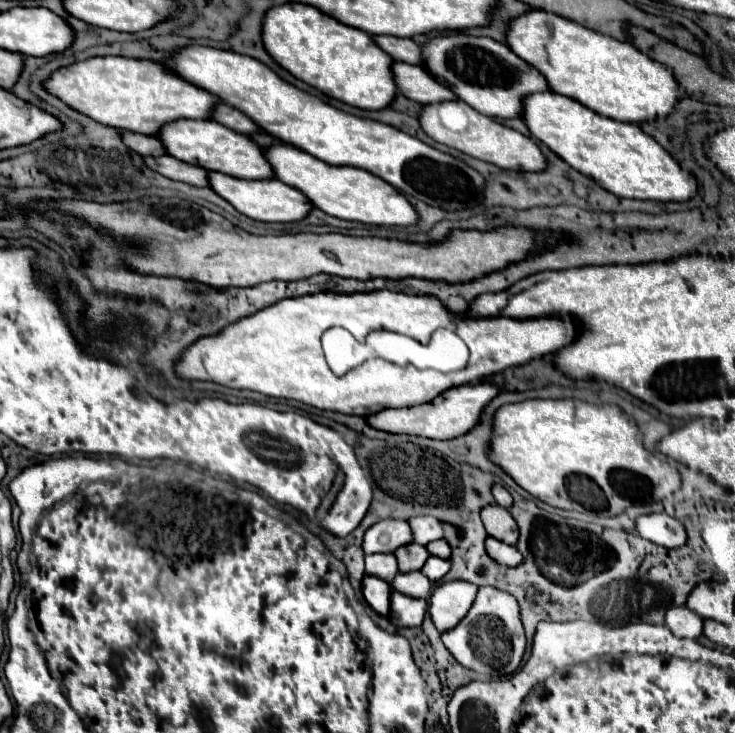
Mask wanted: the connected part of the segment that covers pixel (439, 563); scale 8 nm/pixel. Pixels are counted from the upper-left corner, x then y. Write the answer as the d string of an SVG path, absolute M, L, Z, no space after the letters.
M430 556L430 558L426 560L426 564L422 566L424 576L430 578L432 582L440 580L448 570L450 570L450 562L448 562L448 560L442 560L442 558L436 558L436 556Z

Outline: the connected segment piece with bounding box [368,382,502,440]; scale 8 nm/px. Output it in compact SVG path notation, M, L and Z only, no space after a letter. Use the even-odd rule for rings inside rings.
M490 382L464 384L464 386L442 392L442 396L436 396L430 404L420 404L420 406L410 406L410 408L386 408L386 412L378 412L378 416L370 416L368 422L374 428L386 430L386 432L450 440L450 438L458 438L458 436L470 432L472 428L476 428L480 424L480 416L482 416L486 404L492 402L500 392L502 392L502 388L498 384L490 384Z

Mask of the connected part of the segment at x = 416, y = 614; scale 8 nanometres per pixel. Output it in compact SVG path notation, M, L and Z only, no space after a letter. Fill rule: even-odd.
M392 592L390 596L390 622L396 628L414 628L420 626L426 614L426 600L424 598L410 598L400 592Z

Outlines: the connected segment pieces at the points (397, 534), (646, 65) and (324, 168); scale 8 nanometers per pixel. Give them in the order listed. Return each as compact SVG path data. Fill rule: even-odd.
M380 520L374 526L370 526L364 534L362 550L364 554L374 552L394 552L396 548L412 542L410 526L404 520Z
M532 10L510 22L508 46L522 60L526 60L534 68L538 68L554 92L574 98L580 104L588 106L590 110L594 110L602 116L608 116L612 120L642 124L642 122L664 118L664 116L670 116L676 112L682 86L678 84L678 80L674 80L674 72L670 72L670 68L664 68L656 60L650 60L650 56L642 54L630 42L620 42L612 36L584 28L578 22L572 22L568 18L562 18L562 16L546 12L546 10Z
M284 144L268 148L266 156L274 164L274 176L278 180L304 192L316 208L324 210L330 216L342 220L356 220L362 224L400 226L400 228L414 226L420 220L416 208L406 200L402 192L398 192L392 184L384 182L378 176L372 176L366 170L352 168L352 166L330 166L304 150L298 150L294 146L284 146Z

